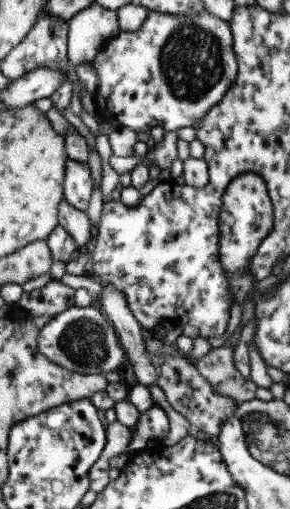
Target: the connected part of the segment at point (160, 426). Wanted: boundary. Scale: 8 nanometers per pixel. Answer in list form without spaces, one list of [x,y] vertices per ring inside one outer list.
[[[161,406],[150,408],[141,412],[138,426],[131,428],[131,430],[134,438],[130,444],[132,452],[129,455],[134,455],[145,450],[149,440],[157,441],[160,436],[165,438],[169,434],[169,414]]]

